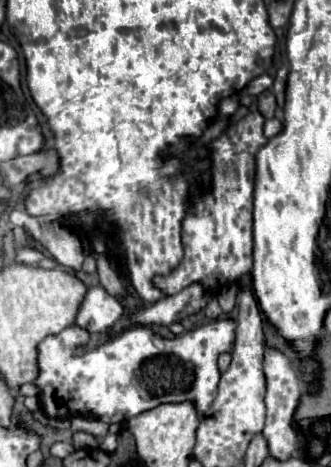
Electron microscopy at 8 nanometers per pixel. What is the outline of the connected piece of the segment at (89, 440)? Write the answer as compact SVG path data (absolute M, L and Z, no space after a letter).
M74 434L74 448L76 450L80 450L80 448L98 448L100 446L100 442L94 438L94 436L90 436L90 434Z

